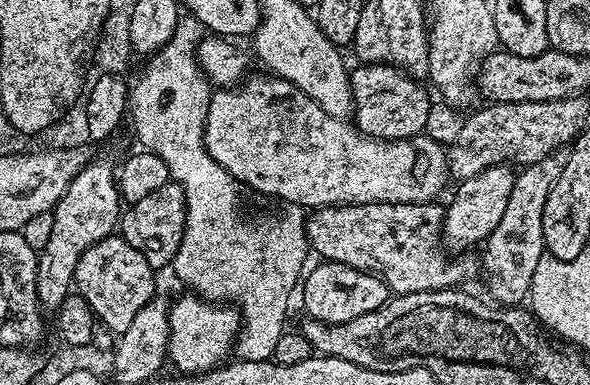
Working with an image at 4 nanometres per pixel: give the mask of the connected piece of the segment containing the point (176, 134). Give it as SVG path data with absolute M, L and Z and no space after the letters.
M197 22L180 25L172 38L160 50L145 60L146 68L128 91L128 119L134 122L134 131L145 150L156 153L164 165L168 165L171 180L182 186L186 202L186 220L184 237L172 271L178 274L182 283L187 283L191 292L197 293L211 301L229 301L237 306L242 316L242 326L236 340L236 355L239 360L260 361L273 360L276 341L280 341L282 332L287 330L286 318L288 293L304 275L302 266L310 251L306 240L303 216L282 215L271 223L245 223L242 211L238 208L239 184L221 165L206 154L202 132L206 121L206 112L212 94L211 84L202 73L196 58L196 48L200 42L200 27Z

